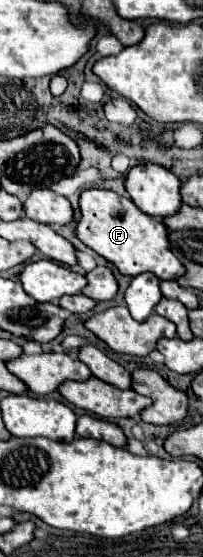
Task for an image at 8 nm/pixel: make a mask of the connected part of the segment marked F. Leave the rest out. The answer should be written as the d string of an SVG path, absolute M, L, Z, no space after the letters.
M88 188L80 194L80 220L76 224L76 236L96 254L112 262L124 276L152 272L160 280L174 280L186 272L180 260L168 250L168 228L158 218L142 214L130 198L118 196L112 190Z

